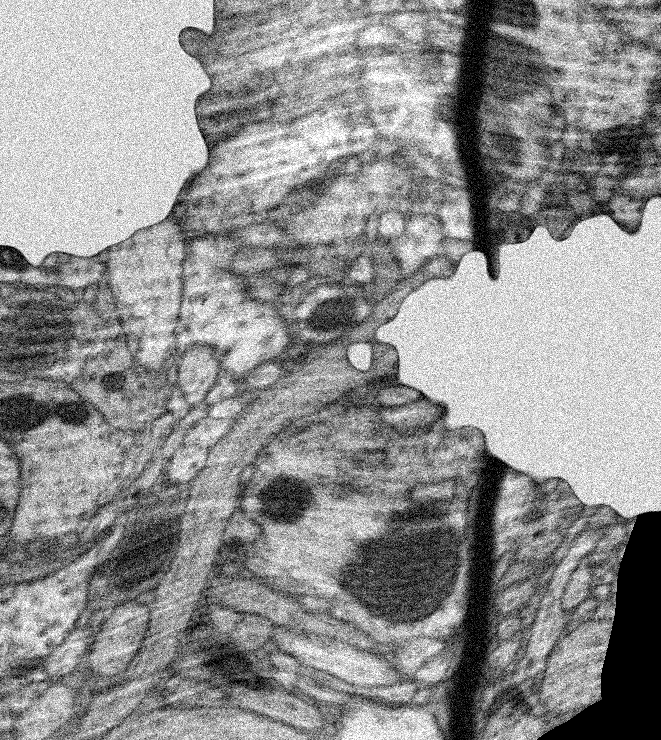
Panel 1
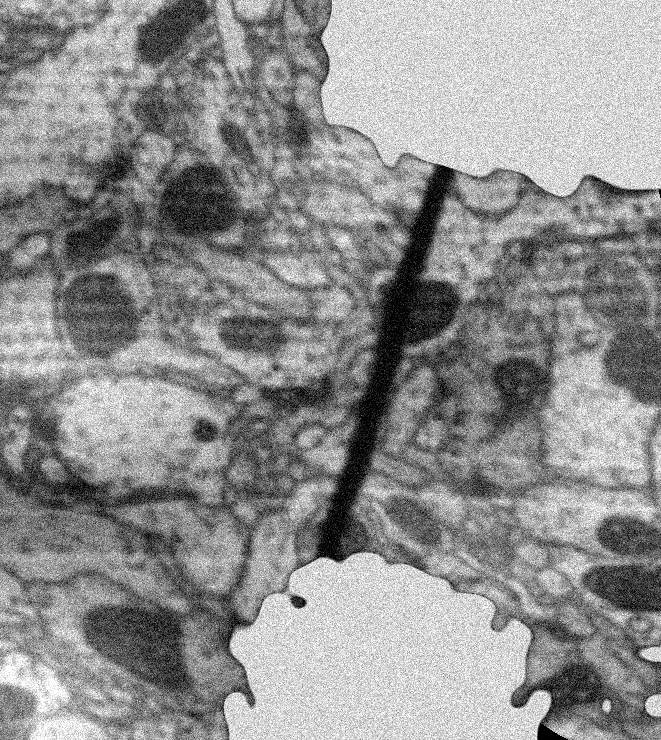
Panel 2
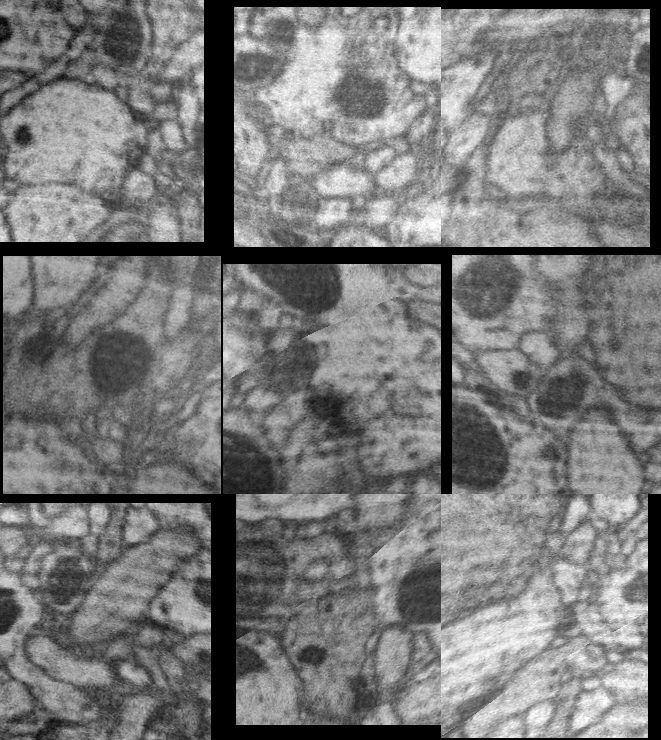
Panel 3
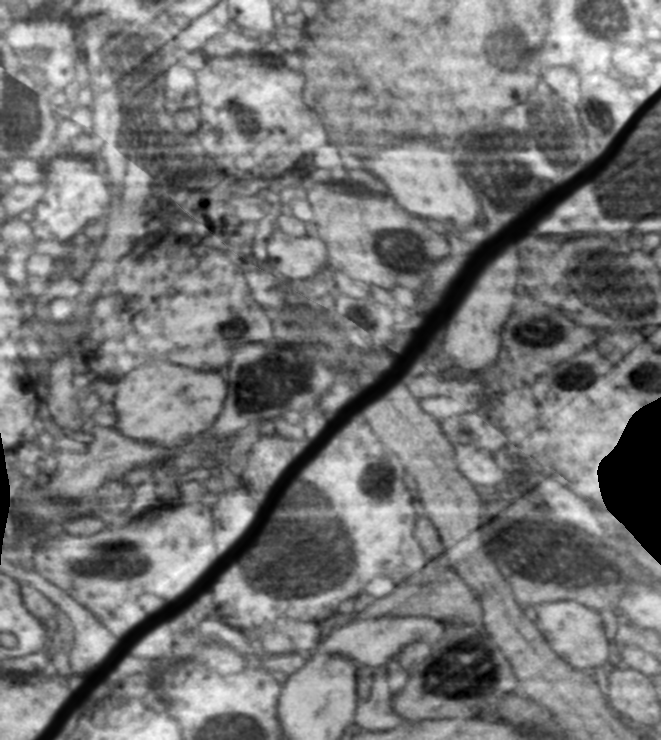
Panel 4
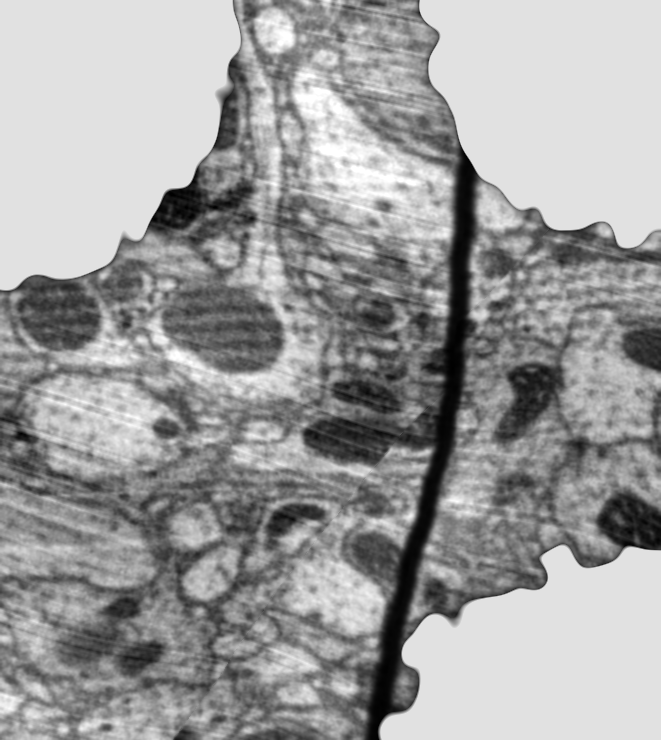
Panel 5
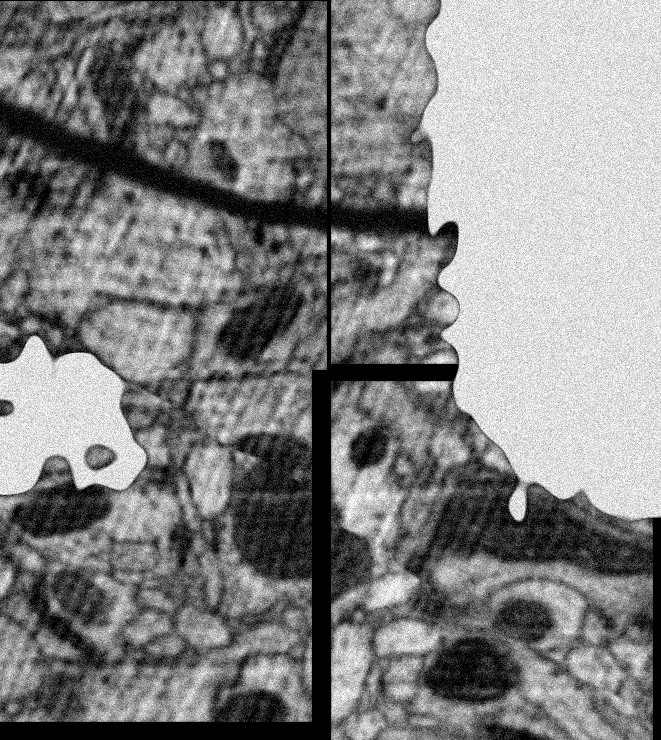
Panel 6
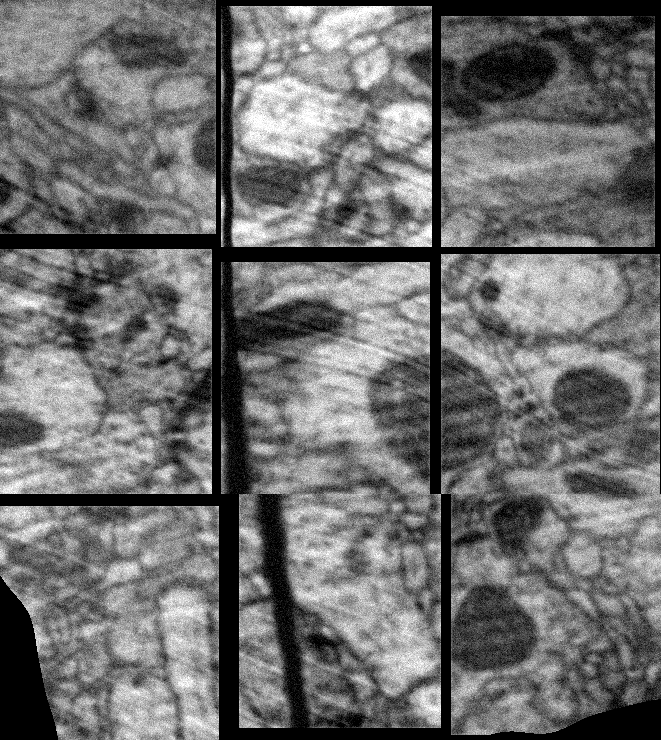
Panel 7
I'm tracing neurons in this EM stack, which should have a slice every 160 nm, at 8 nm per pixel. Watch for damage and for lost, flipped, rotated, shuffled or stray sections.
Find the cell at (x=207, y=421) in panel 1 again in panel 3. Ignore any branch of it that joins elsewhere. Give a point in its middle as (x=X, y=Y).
(x=416, y=704)

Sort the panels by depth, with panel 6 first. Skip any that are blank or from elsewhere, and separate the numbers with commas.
6, 4, 1, 3, 2, 5, 7

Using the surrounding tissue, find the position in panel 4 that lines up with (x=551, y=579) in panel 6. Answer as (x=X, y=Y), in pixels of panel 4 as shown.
(x=587, y=596)

